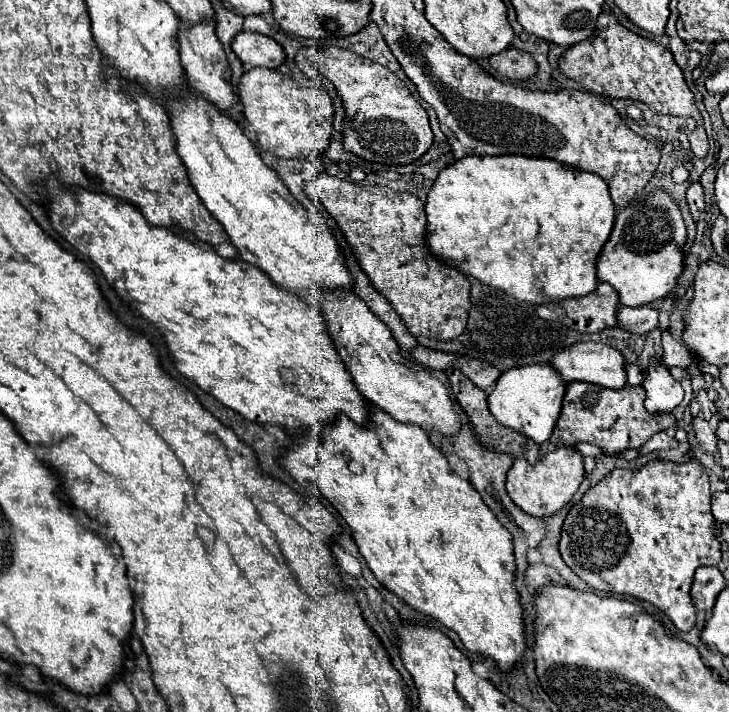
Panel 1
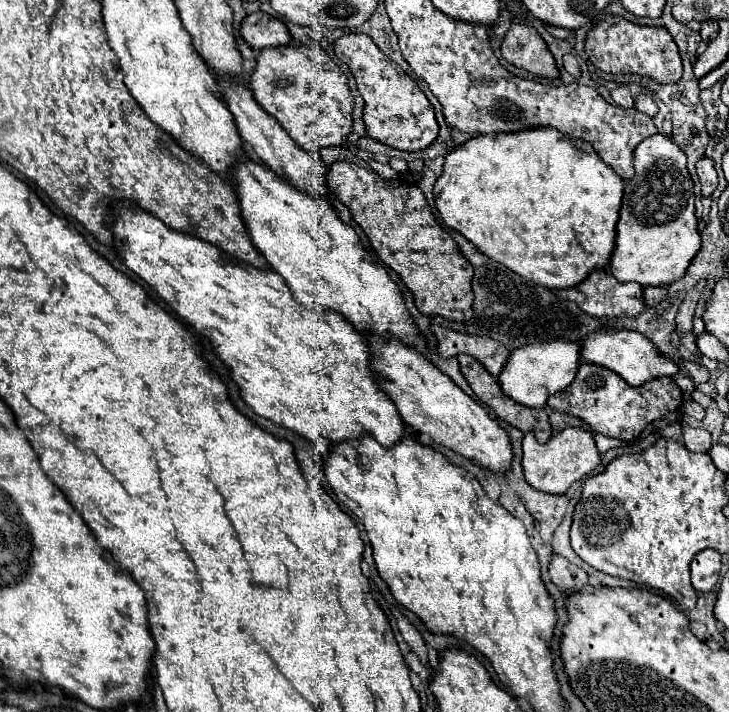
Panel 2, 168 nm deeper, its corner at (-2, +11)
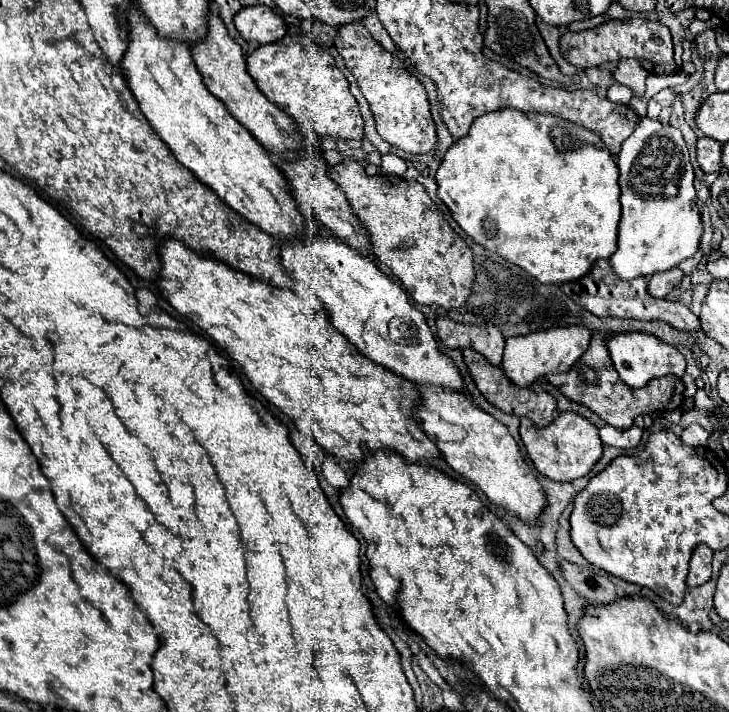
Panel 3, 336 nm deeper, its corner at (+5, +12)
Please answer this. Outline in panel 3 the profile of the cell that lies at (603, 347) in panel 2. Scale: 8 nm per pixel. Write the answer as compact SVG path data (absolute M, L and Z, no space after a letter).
M622 332L622 334L616 334L616 336L608 338L606 348L608 348L610 356L612 356L614 368L620 374L622 382L632 386L632 388L642 388L642 386L648 384L648 380L660 378L660 376L666 376L666 374L674 374L678 378L684 376L684 368L686 368L684 356L674 346L658 340L652 334Z

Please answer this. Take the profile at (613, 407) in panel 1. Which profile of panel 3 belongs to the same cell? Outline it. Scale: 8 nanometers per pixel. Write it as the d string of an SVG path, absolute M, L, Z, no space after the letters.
M596 332L592 334L592 342L588 350L580 356L580 360L570 368L570 372L564 374L548 374L548 382L556 386L568 400L584 404L592 412L596 412L606 424L618 428L618 430L628 430L634 424L634 418L640 414L656 412L656 410L676 410L684 402L684 382L676 376L662 376L650 380L644 388L630 388L626 386L618 372L612 366L612 360L608 356L604 340L608 334Z

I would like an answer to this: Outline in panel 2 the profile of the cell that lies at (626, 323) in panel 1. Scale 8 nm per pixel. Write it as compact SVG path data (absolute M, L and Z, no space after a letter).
M659 285L659 287L647 287L645 289L645 301L647 301L649 307L661 303L665 297L667 297L667 287L663 287L663 285Z

